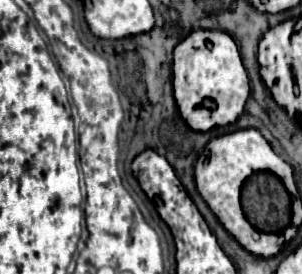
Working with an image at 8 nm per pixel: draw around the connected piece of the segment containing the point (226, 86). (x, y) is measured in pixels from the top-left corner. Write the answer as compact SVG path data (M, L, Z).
M193 31L173 53L173 91L181 117L195 131L211 131L237 121L251 95L249 75L229 33Z

